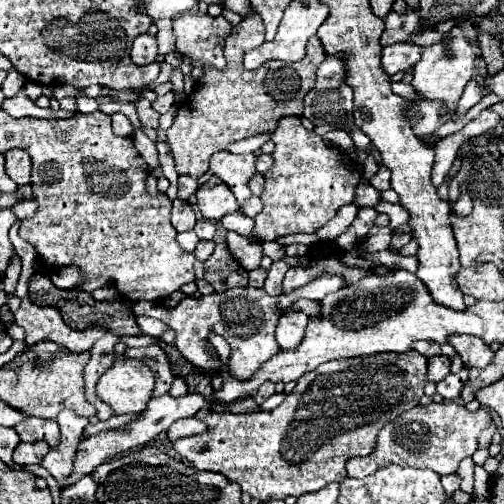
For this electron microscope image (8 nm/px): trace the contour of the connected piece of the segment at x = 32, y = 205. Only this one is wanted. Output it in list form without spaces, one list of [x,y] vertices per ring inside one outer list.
[[[34,200],[23,201],[12,206],[15,216],[22,220],[32,216],[37,210],[37,204]]]

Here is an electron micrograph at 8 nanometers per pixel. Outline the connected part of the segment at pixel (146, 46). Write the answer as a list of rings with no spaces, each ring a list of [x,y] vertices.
[[[138,35],[134,39],[134,47],[132,47],[130,57],[132,57],[132,61],[136,65],[140,65],[140,67],[148,65],[148,63],[152,63],[156,59],[156,55],[158,55],[158,47],[156,47],[156,39],[154,37]]]

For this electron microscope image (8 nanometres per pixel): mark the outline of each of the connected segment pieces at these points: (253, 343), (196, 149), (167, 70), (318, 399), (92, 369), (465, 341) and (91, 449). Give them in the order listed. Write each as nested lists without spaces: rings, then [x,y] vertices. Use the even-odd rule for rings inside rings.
[[[322,275],[322,277],[314,279],[312,283],[308,283],[306,287],[300,287],[300,289],[292,291],[292,295],[272,297],[264,289],[252,289],[252,287],[240,289],[240,287],[236,287],[236,289],[228,289],[224,293],[212,293],[212,295],[204,295],[204,297],[198,297],[198,299],[196,297],[186,297],[174,309],[164,309],[162,305],[140,301],[140,303],[132,305],[132,311],[136,315],[148,315],[148,317],[162,319],[168,327],[172,327],[176,331],[178,351],[192,365],[202,367],[202,369],[220,371],[220,367],[222,367],[222,361],[212,359],[208,349],[204,347],[204,341],[208,339],[208,331],[216,331],[232,347],[232,357],[228,361],[230,373],[236,379],[250,379],[268,359],[272,359],[272,355],[280,353],[280,345],[276,343],[276,337],[274,337],[276,323],[278,323],[278,309],[276,307],[282,307],[282,309],[290,307],[300,297],[320,301],[328,293],[338,291],[340,287],[344,287],[340,275]]]
[[[312,37],[308,41],[306,57],[298,63],[268,61],[256,71],[248,71],[242,65],[226,67],[222,71],[204,67],[204,79],[200,79],[194,93],[182,101],[172,127],[166,131],[176,171],[196,179],[208,171],[212,153],[228,149],[240,139],[274,131],[282,117],[302,117],[302,99],[314,87],[316,71],[324,59],[326,51],[320,39]]]
[[[163,62],[160,64],[161,66],[161,71],[159,73],[159,76],[152,81],[147,87],[151,90],[154,90],[157,86],[169,81],[170,75],[172,73],[172,67],[166,62]]]
[[[408,351],[404,355],[398,353],[380,353],[380,355],[370,355],[370,357],[352,357],[352,359],[340,359],[340,361],[330,361],[324,363],[322,367],[318,367],[316,371],[308,371],[304,373],[294,391],[286,395],[286,399],[274,409],[274,411],[254,411],[254,413],[246,413],[246,415],[234,415],[234,413],[216,413],[212,409],[208,411],[200,411],[202,413],[202,421],[208,425],[208,429],[202,435],[194,435],[194,437],[186,437],[174,443],[174,449],[178,451],[180,457],[188,459],[192,463],[194,469],[204,469],[204,471],[214,471],[214,473],[222,473],[224,477],[228,477],[230,481],[238,483],[242,487],[244,493],[248,493],[252,499],[264,503],[268,499],[284,499],[288,495],[300,497],[304,493],[312,493],[318,491],[322,487],[326,487],[332,481],[344,481],[346,479],[346,461],[350,457],[358,457],[358,455],[368,455],[374,451],[376,447],[376,435],[380,431],[380,427],[392,423],[392,419],[396,419],[400,413],[416,407],[420,403],[420,397],[424,395],[424,385],[426,385],[426,367],[428,367],[428,359],[424,355],[420,355],[418,351]]]
[[[104,333],[90,349],[90,361],[88,365],[84,367],[84,389],[86,389],[86,399],[96,407],[98,411],[98,419],[100,421],[106,421],[110,419],[110,415],[114,415],[114,411],[102,403],[96,393],[94,393],[94,387],[96,387],[96,381],[100,379],[100,375],[112,365],[114,361],[114,345],[116,345],[118,337],[116,335],[110,335],[110,333]]]
[[[452,335],[448,343],[458,351],[466,369],[484,369],[494,359],[494,351],[482,339],[470,335]]]
[[[186,393],[184,397],[180,399],[172,399],[170,395],[162,395],[160,399],[152,399],[146,407],[146,411],[134,419],[132,423],[120,427],[120,429],[112,429],[112,431],[104,431],[104,433],[98,433],[98,435],[92,435],[88,437],[84,443],[80,443],[78,447],[78,453],[76,453],[76,459],[74,459],[74,469],[72,469],[72,475],[68,479],[68,485],[76,483],[80,477],[84,475],[90,475],[100,463],[104,463],[106,459],[118,455],[120,451],[126,451],[130,447],[138,447],[138,445],[146,445],[148,441],[152,441],[154,437],[158,437],[160,433],[166,433],[168,427],[176,421],[176,419],[182,419],[182,417],[192,417],[196,411],[200,409],[206,409],[210,407],[210,399],[202,397],[202,395],[194,395],[194,393]]]

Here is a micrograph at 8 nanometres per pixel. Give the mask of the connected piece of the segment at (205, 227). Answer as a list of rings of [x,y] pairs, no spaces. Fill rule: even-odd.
[[[200,219],[200,221],[196,223],[196,227],[194,227],[194,233],[196,233],[200,239],[206,239],[206,241],[214,239],[214,231],[216,231],[216,223],[208,223],[206,219]]]

